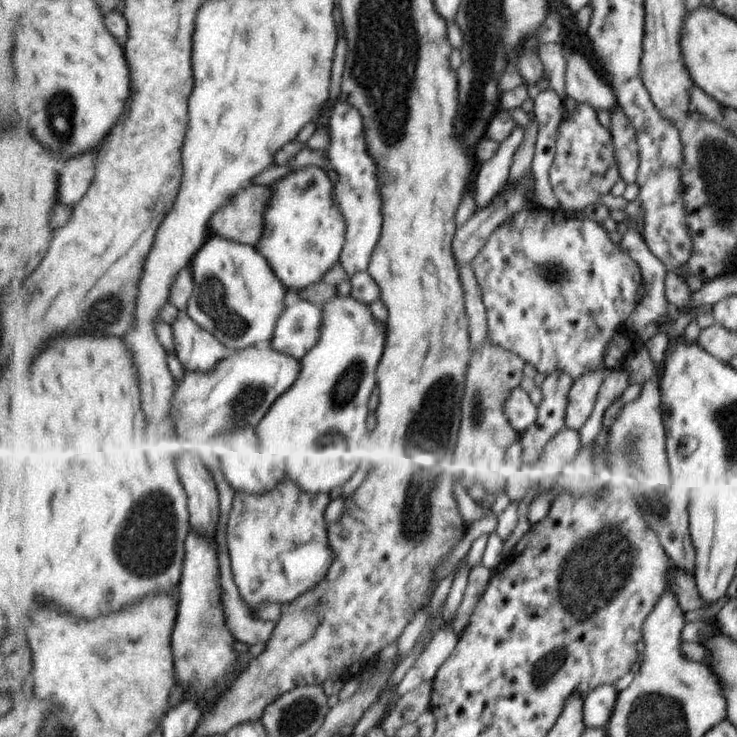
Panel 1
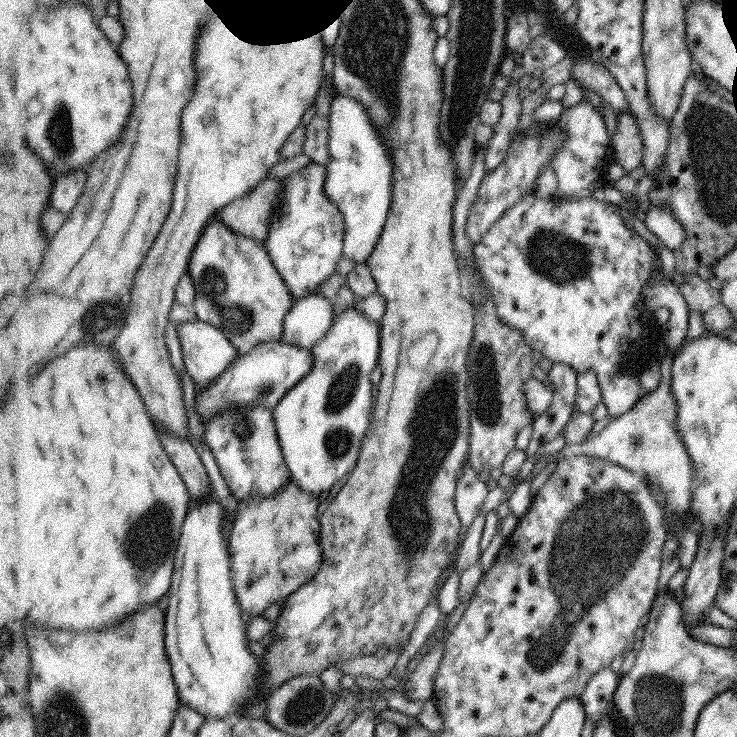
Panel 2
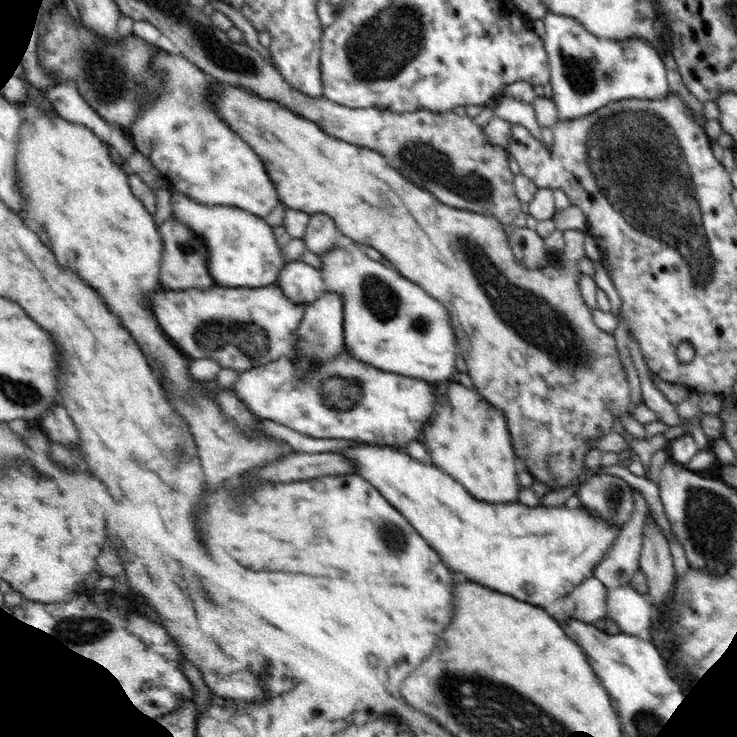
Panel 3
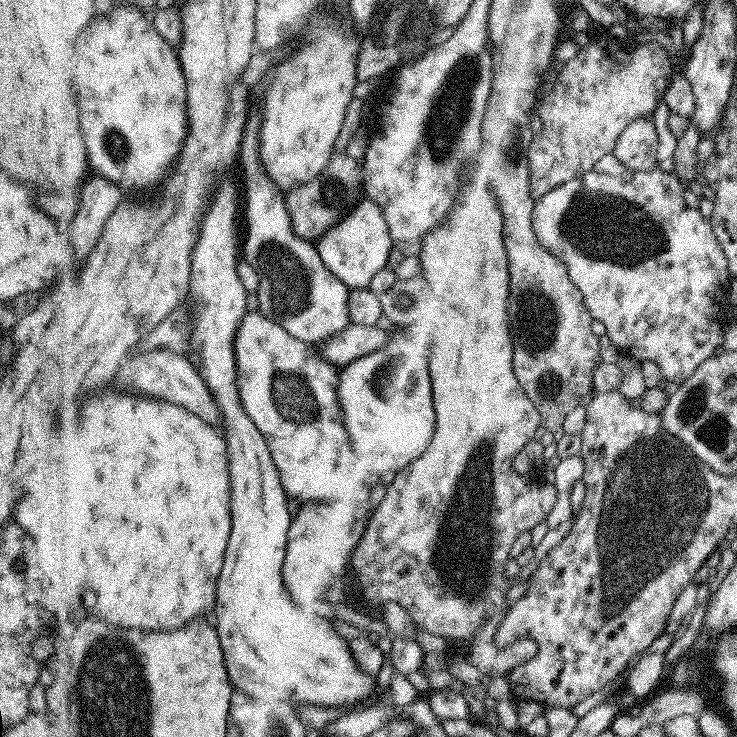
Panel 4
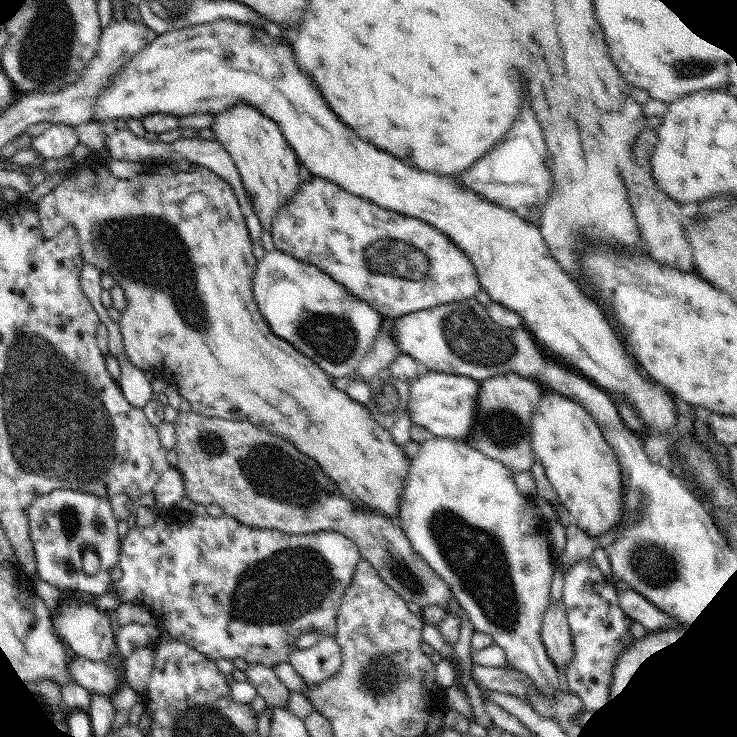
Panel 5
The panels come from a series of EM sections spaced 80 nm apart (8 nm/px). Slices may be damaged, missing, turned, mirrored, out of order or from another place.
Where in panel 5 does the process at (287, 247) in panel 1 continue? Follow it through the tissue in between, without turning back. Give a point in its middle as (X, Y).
(441, 406)

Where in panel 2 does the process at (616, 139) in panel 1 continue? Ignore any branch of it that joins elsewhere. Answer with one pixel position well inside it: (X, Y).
(628, 141)

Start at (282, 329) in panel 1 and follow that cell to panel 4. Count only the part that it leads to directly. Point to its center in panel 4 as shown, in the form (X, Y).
(366, 308)

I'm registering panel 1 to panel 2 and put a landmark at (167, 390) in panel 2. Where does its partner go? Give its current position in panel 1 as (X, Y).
(162, 393)

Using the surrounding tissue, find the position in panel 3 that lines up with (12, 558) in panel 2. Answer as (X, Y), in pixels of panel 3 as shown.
(325, 665)

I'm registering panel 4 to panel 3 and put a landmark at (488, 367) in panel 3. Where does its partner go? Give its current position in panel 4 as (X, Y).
(400, 496)

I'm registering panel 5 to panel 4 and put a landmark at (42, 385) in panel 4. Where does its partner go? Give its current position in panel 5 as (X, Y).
(582, 88)

